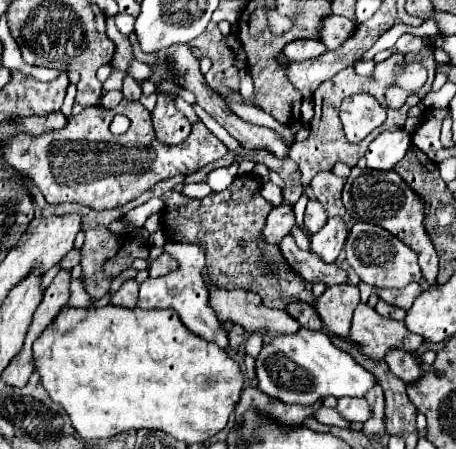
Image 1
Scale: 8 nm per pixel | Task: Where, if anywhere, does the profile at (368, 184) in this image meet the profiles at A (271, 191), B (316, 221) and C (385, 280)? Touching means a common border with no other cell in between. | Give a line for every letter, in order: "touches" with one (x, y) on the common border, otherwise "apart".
A: apart
B: apart
C: touches (397, 238)

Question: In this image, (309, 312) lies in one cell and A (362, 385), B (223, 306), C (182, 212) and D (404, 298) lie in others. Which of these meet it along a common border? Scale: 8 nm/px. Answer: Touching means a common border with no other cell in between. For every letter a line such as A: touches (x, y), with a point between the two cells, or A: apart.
A: touches (311, 328)
B: touches (292, 316)
C: touches (300, 300)
D: apart

